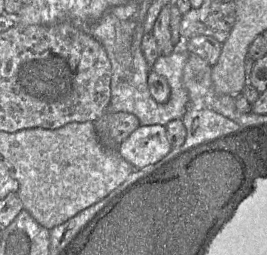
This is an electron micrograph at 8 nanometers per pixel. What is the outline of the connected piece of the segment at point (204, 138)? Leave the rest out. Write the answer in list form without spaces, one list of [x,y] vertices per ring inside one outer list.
[[[187,109],[181,120],[186,128],[185,141],[178,147],[172,147],[161,159],[162,164],[192,147],[242,130],[234,121],[206,109]]]

